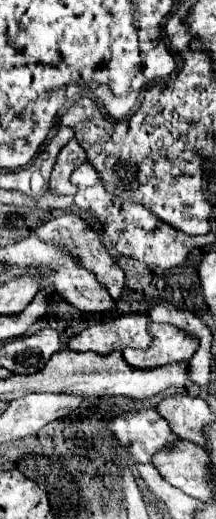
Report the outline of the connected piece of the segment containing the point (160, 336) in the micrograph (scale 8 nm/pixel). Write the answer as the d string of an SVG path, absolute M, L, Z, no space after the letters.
M152 322L150 332L154 334L154 342L150 344L150 348L122 350L122 356L126 358L128 364L132 364L136 368L156 368L156 366L164 366L168 362L188 360L196 352L196 346L200 346L200 340L196 336L192 336L176 326Z

